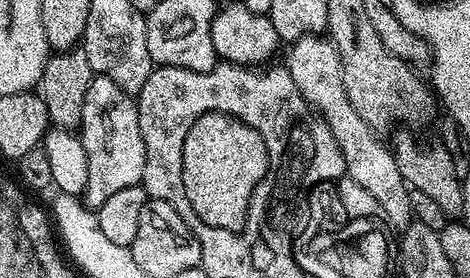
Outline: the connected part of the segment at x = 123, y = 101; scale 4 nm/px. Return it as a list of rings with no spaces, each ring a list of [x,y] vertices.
[[[95,76],[89,83],[89,91],[85,91],[85,107],[81,111],[81,123],[77,130],[83,139],[85,155],[89,163],[89,183],[82,193],[82,200],[88,209],[97,211],[109,195],[116,194],[125,187],[140,184],[145,171],[145,139],[141,139],[141,123],[139,122],[139,107],[132,94],[121,91],[113,79]]]

